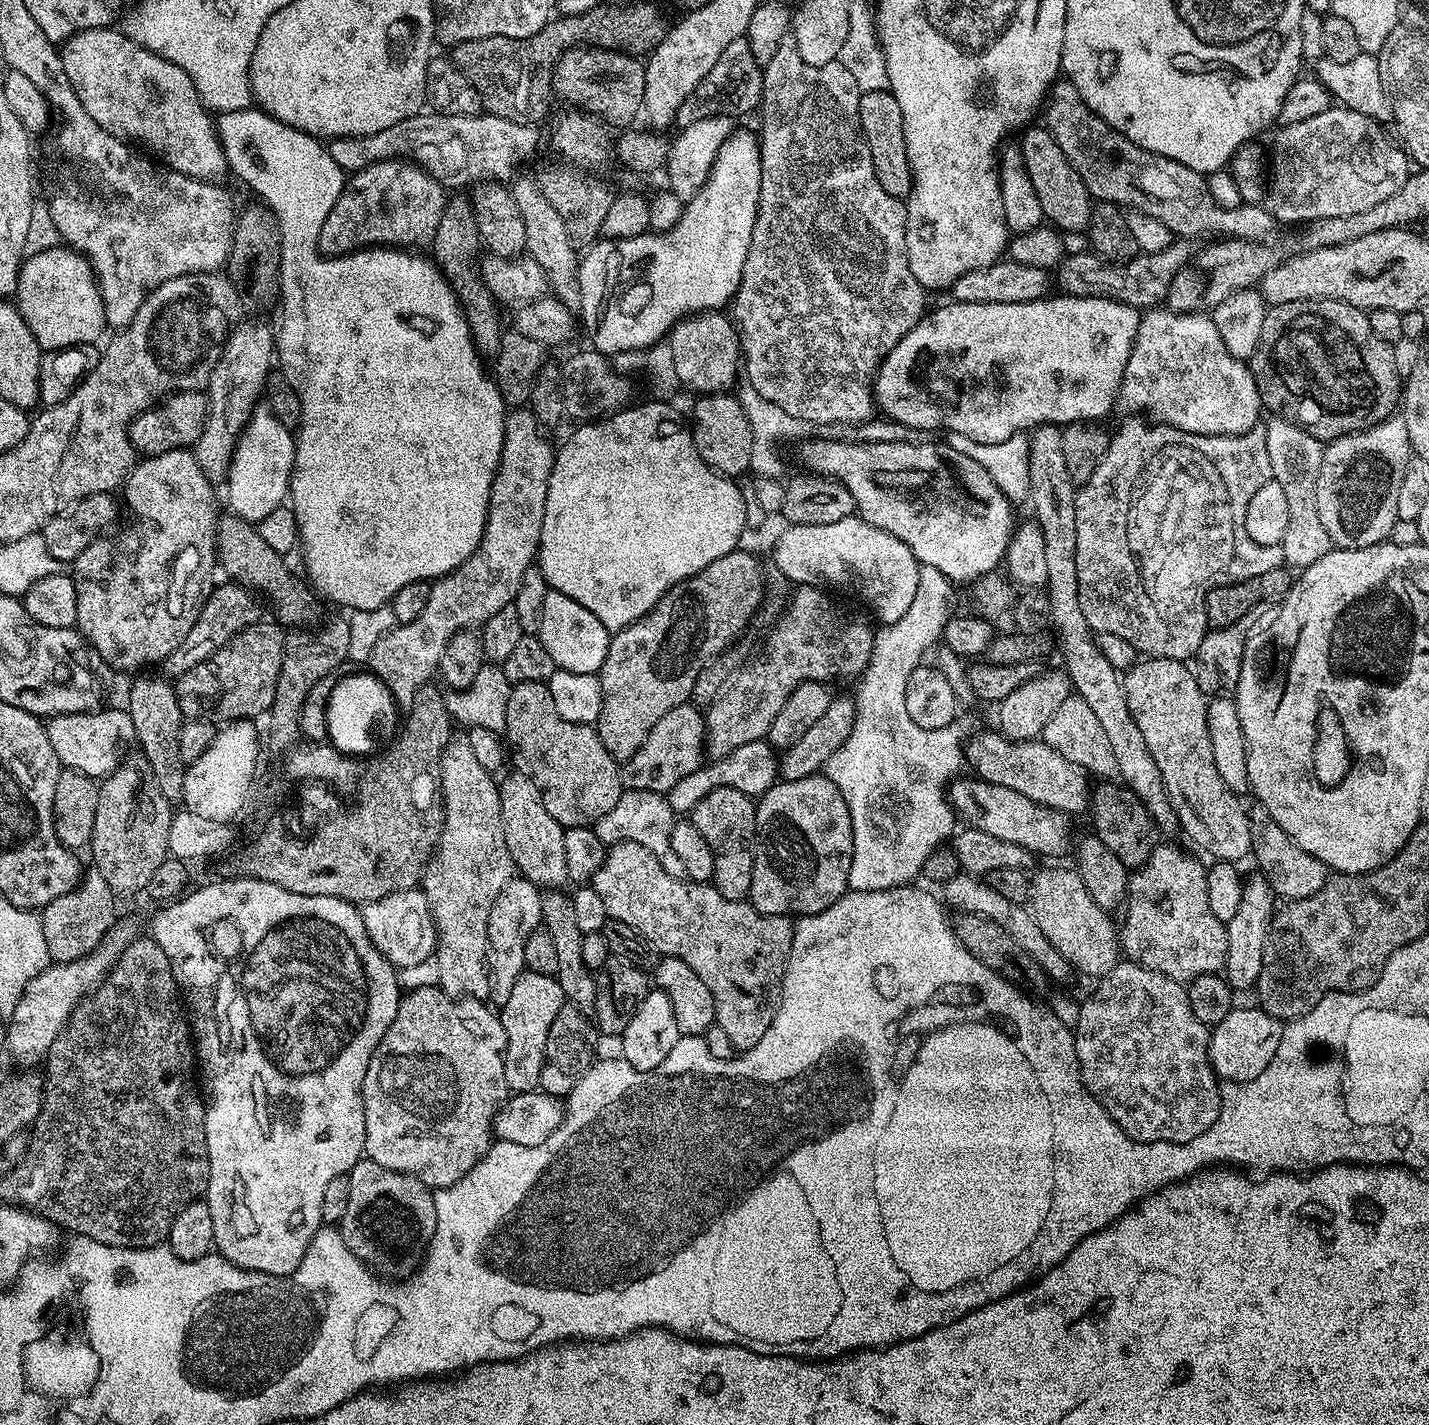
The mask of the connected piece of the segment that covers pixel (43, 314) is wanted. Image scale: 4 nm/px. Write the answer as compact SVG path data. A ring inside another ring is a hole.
M67 246L43 250L25 259L20 266L14 303L20 309L26 326L30 326L34 338L44 350L73 348L76 344L96 344L99 336L106 332L104 303L100 297L100 287L96 284L96 276L87 258Z

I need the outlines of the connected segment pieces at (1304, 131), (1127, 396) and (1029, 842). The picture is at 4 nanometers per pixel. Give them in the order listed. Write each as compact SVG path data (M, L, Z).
M1333 106L1314 118L1285 124L1279 130L1270 149L1270 184L1273 189L1284 188L1280 192L1280 212L1288 224L1303 225L1313 220L1342 218L1346 214L1370 210L1370 206L1390 198L1390 194L1399 190L1409 178L1410 160L1405 149L1384 133L1387 132L1385 125L1374 118L1366 118L1366 114L1358 114L1358 110Z
M1164 306L1140 317L1118 404L1128 414L1149 412L1155 423L1203 436L1240 436L1257 427L1262 413L1251 367L1226 350L1211 315L1173 312Z
M957 778L947 785L946 799L965 825L986 830L986 834L994 834L994 838L1014 842L1014 846L1022 846L1033 857L1064 856L1067 852L1069 855L1074 835L1068 813L1032 801L1007 786L979 778L964 779Z

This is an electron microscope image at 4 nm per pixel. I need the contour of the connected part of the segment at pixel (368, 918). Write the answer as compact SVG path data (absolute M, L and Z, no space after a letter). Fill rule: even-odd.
M419 887L407 888L386 898L363 905L362 915L370 942L389 960L393 968L417 965L431 957L436 950L436 927L426 902L426 894Z

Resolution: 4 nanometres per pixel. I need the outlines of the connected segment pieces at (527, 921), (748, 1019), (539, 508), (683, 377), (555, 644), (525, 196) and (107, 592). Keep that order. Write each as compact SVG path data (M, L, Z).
M513 875L512 880L502 886L502 894L498 894L488 919L488 1000L493 1005L503 1006L510 999L514 982L518 982L518 978L526 971L526 938L530 938L530 934L534 934L541 924L541 889L521 875Z
M624 840L620 844L611 845L605 851L602 866L598 866L598 870L592 875L590 886L601 896L602 903L606 906L608 919L626 922L626 926L634 926L637 934L643 940L648 941L649 945L660 956L682 958L682 962L686 962L686 966L690 966L690 970L694 970L694 974L698 974L698 978L702 978L702 982L706 982L706 987L710 989L710 994L714 994L714 1010L716 1011L715 1027L726 1030L726 1038L730 1038L733 1049L747 1050L758 1046L758 1042L762 1042L762 1034L766 1034L766 1030L770 1030L770 1022L774 1022L774 1014L780 1005L784 968L788 965L788 955L790 954L790 946L792 945L793 917L767 916L766 914L762 914L757 908L752 907L751 903L722 898L722 894L718 894L718 890L713 888L711 883L697 882L666 874L666 870L662 870L662 862L658 862L658 858L654 858L654 854L650 854L650 850L646 850L646 846L638 846L638 842L630 842L629 840Z
M512 410L507 413L504 421L504 445L490 490L482 542L478 542L474 554L470 554L470 558L466 558L460 568L431 581L430 599L426 601L422 614L414 618L414 622L396 624L378 639L377 645L374 646L370 659L371 671L389 687L397 705L411 704L412 695L437 675L442 650L446 642L454 638L454 634L483 626L487 620L494 618L494 614L498 614L498 610L515 601L518 586L522 586L522 574L526 574L526 570L533 567L540 551L542 518L546 514L546 490L550 486L550 474L556 461L554 444L552 448L551 442L544 435L545 429L531 411Z
M709 310L699 314L689 314L683 320L679 320L672 331L668 333L666 342L674 354L672 359L673 370L676 372L677 381L688 387L695 394L707 394L710 392L728 392L731 384L737 383L736 371L742 368L742 349L739 343L738 333L733 321L724 317L720 310Z
M549 589L542 606L539 638L558 670L576 674L599 673L609 650L612 634L590 610L561 591Z
M524 176L521 180L511 181L512 197L522 213L522 222L526 222L526 252L531 256L548 279L548 287L551 295L561 300L567 308L573 310L580 306L580 273L581 257L578 255L577 245L573 244L570 234L566 230L566 222L550 202L546 202L546 194L542 194L539 183L535 179Z
M175 448L169 452L160 452L157 456L149 456L141 459L128 473L123 485L124 500L128 503L128 508L137 516L140 521L133 528L128 528L125 532L117 534L113 540L108 538L97 538L78 554L78 558L71 561L70 575L74 582L74 590L78 598L78 614L76 615L75 627L81 636L88 641L88 647L92 649L97 657L100 656L112 668L117 668L120 672L128 672L131 668L138 668L144 662L163 662L167 656L174 654L178 650L178 642L190 634L190 629L194 622L198 622L198 614L202 610L204 601L208 599L208 593L214 587L212 571L217 571L218 557L216 554L216 534L218 531L218 515L216 516L216 496L212 493L213 481L206 478L202 466L198 466L195 451L186 448Z

